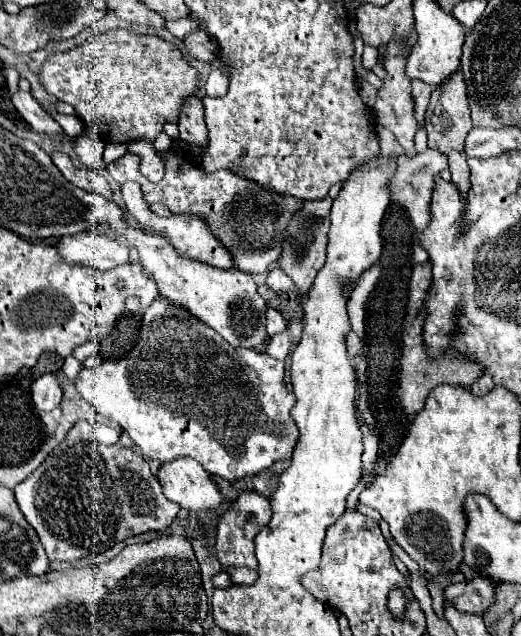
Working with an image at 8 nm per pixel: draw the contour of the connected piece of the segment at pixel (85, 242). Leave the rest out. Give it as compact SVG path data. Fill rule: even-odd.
M84 232L56 242L56 250L68 264L80 264L96 270L110 270L128 262L128 248L108 236Z

